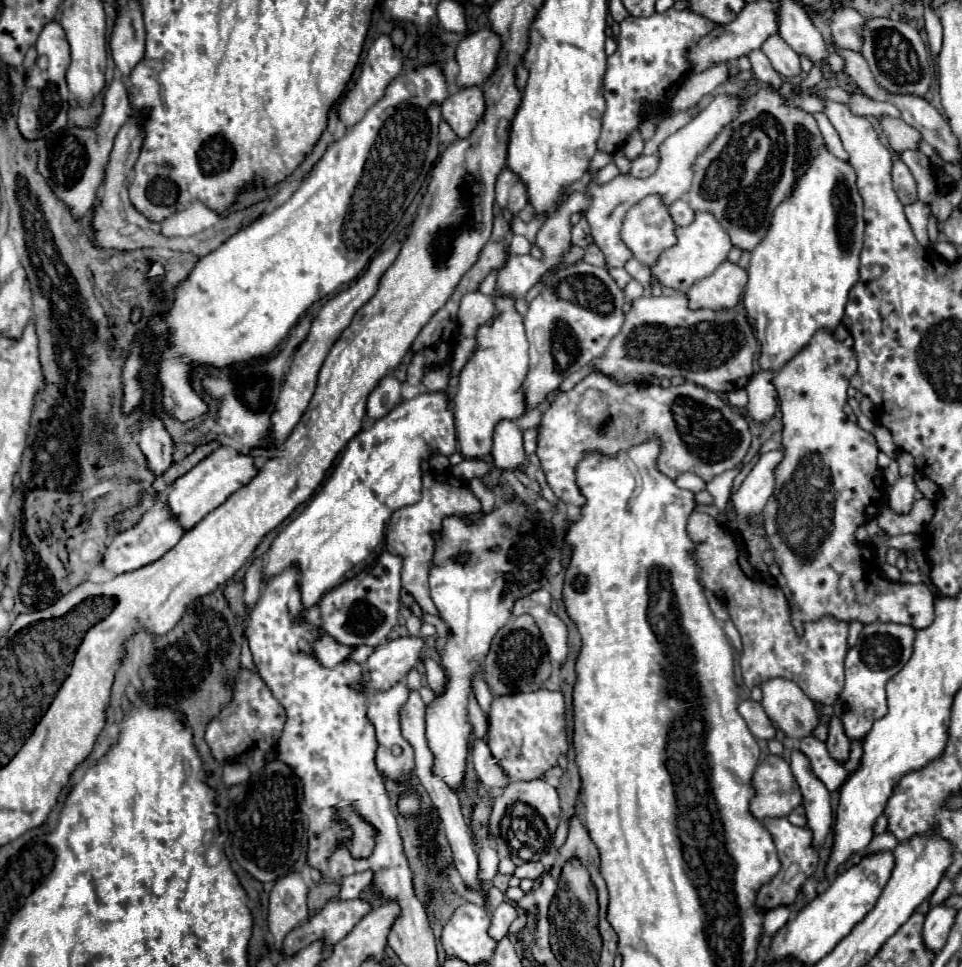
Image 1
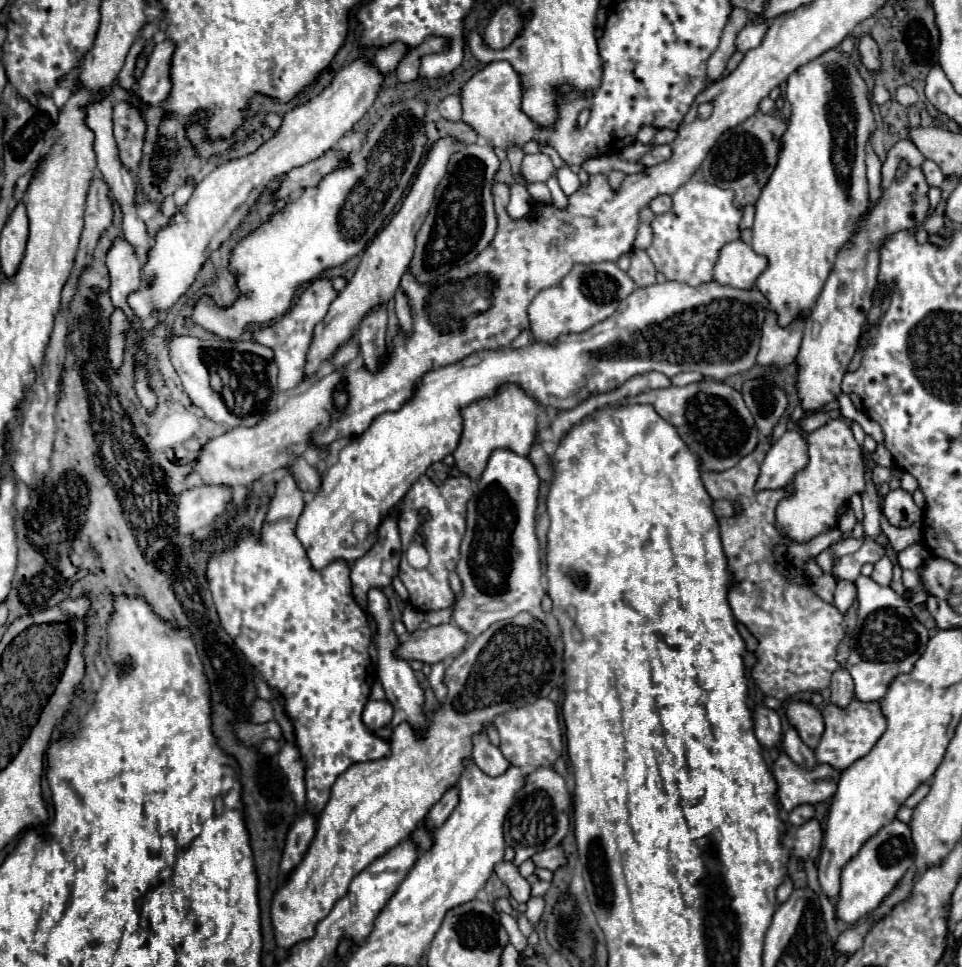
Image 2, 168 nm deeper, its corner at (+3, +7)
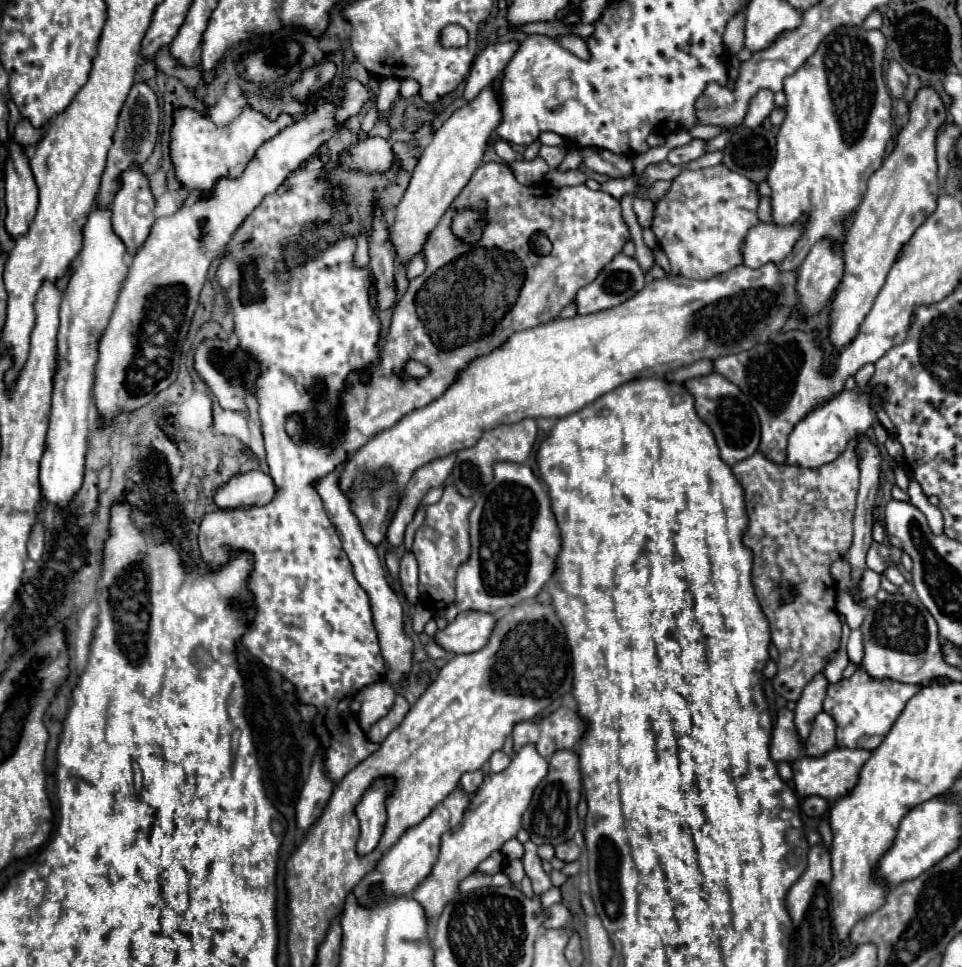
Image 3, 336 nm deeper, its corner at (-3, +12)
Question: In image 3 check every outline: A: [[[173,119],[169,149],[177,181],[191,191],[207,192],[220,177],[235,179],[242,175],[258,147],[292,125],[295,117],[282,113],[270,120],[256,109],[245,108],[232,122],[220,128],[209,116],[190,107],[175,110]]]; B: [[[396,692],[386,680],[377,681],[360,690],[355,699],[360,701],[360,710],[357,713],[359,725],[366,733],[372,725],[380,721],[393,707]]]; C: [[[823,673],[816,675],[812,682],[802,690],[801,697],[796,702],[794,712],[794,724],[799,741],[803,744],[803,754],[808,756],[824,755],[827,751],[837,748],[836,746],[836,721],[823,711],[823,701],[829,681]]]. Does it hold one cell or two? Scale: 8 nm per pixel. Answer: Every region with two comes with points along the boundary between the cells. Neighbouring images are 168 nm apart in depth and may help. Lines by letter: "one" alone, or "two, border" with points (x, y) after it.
A: one
B: one
C: two, border (822, 709), (812, 720), (810, 732), (803, 743)

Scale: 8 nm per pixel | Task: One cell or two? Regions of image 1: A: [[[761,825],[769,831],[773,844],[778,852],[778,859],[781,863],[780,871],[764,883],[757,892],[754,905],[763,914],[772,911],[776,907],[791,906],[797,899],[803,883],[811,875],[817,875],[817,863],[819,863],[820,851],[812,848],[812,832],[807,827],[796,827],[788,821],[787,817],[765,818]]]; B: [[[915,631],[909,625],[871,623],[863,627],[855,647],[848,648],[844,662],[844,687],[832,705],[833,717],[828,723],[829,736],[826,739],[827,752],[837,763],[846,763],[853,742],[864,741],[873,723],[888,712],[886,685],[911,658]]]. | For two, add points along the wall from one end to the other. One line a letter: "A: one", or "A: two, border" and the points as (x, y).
A: one
B: two, border (833, 717), (835, 716), (839, 720), (843, 732), (851, 744)

